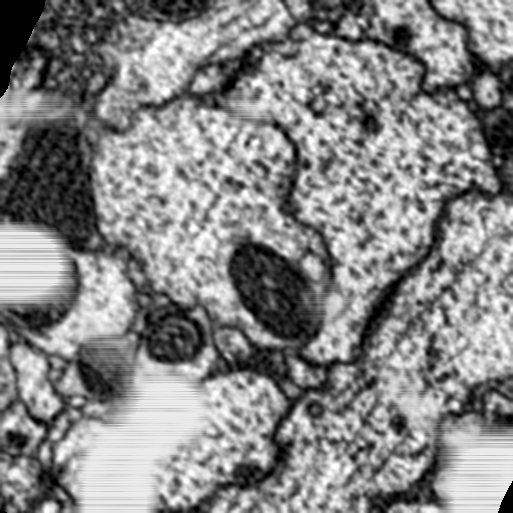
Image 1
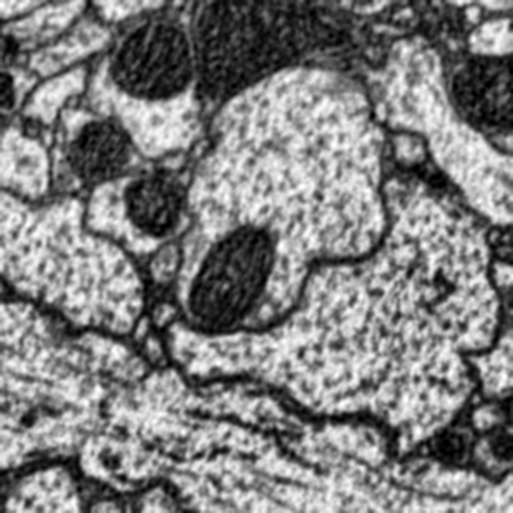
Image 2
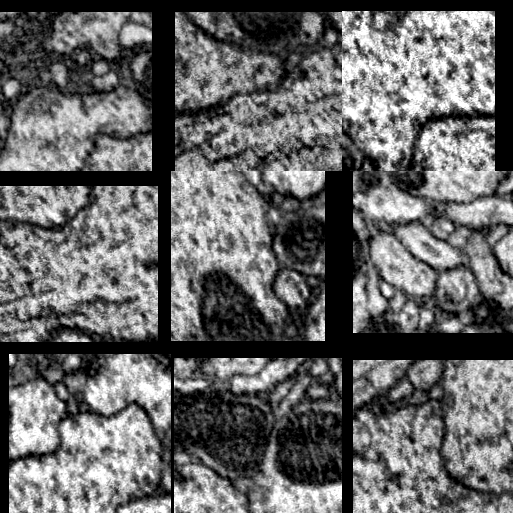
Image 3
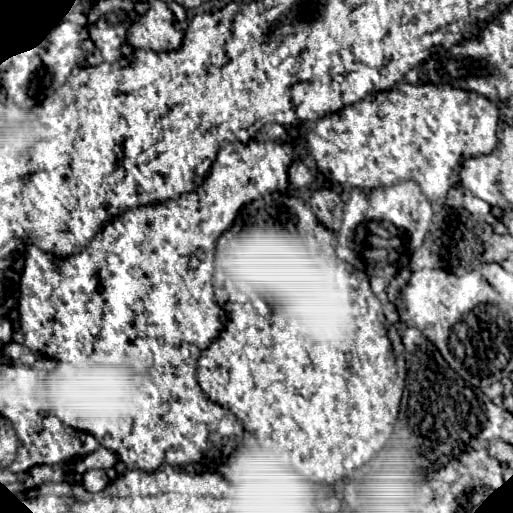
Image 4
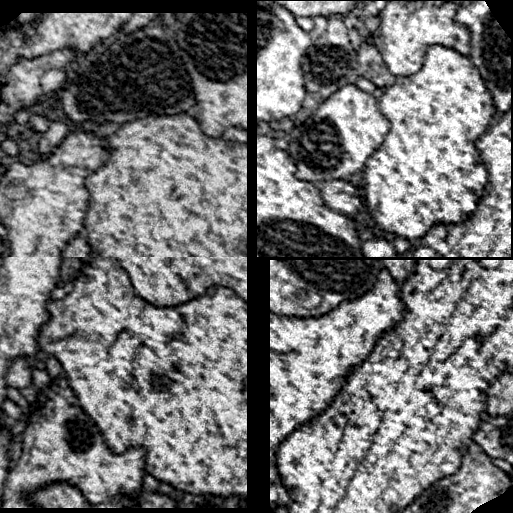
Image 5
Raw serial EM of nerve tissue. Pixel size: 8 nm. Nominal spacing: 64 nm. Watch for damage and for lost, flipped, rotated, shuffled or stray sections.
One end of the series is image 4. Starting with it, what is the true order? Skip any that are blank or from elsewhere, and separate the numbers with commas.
4, 2, 1, 5, 3

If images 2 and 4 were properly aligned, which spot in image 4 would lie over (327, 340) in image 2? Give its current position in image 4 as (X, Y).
(161, 272)

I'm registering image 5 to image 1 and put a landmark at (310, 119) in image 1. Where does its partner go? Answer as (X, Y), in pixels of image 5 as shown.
(138, 327)

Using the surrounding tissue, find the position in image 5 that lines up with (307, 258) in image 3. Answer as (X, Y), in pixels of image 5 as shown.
(335, 162)

